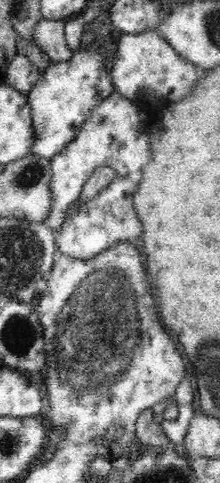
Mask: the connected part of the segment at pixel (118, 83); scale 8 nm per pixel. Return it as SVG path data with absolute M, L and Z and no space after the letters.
M147 29L141 33L124 33L117 43L111 62L113 67L109 76L114 92L129 101L154 95L167 98L167 104L179 101L185 97L187 91L193 89L191 83L195 83L197 79L195 75L197 67L181 57L153 29Z

